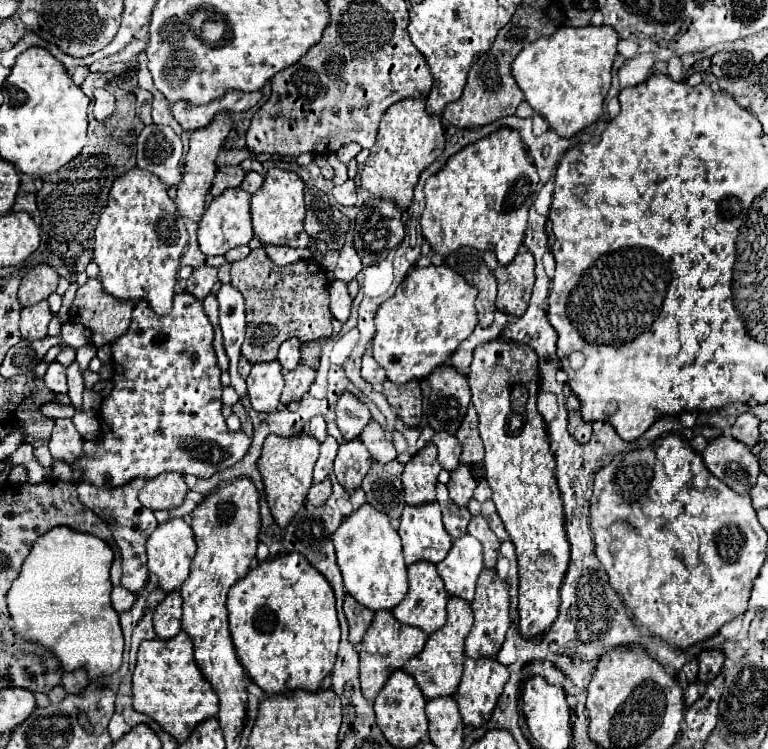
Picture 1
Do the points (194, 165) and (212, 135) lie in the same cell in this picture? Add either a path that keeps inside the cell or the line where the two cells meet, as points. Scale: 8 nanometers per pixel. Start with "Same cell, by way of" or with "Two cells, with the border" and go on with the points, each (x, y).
Same cell, by way of (203, 152)

